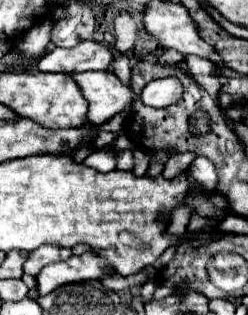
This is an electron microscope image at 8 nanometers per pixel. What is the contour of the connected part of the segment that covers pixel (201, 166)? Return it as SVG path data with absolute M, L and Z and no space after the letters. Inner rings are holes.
M199 156L199 158L191 164L191 174L193 174L193 178L195 178L201 186L205 186L205 188L215 188L215 186L217 186L215 166L213 166L207 158L203 158L203 156Z

